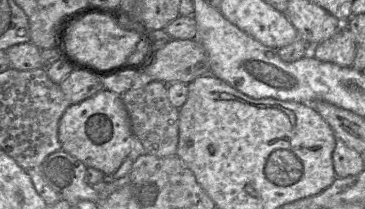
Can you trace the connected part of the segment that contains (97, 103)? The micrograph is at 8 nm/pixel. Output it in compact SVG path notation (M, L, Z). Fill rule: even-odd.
M106 89L74 105L62 115L58 125L61 149L105 175L114 174L129 155L132 146L132 129L121 97Z

